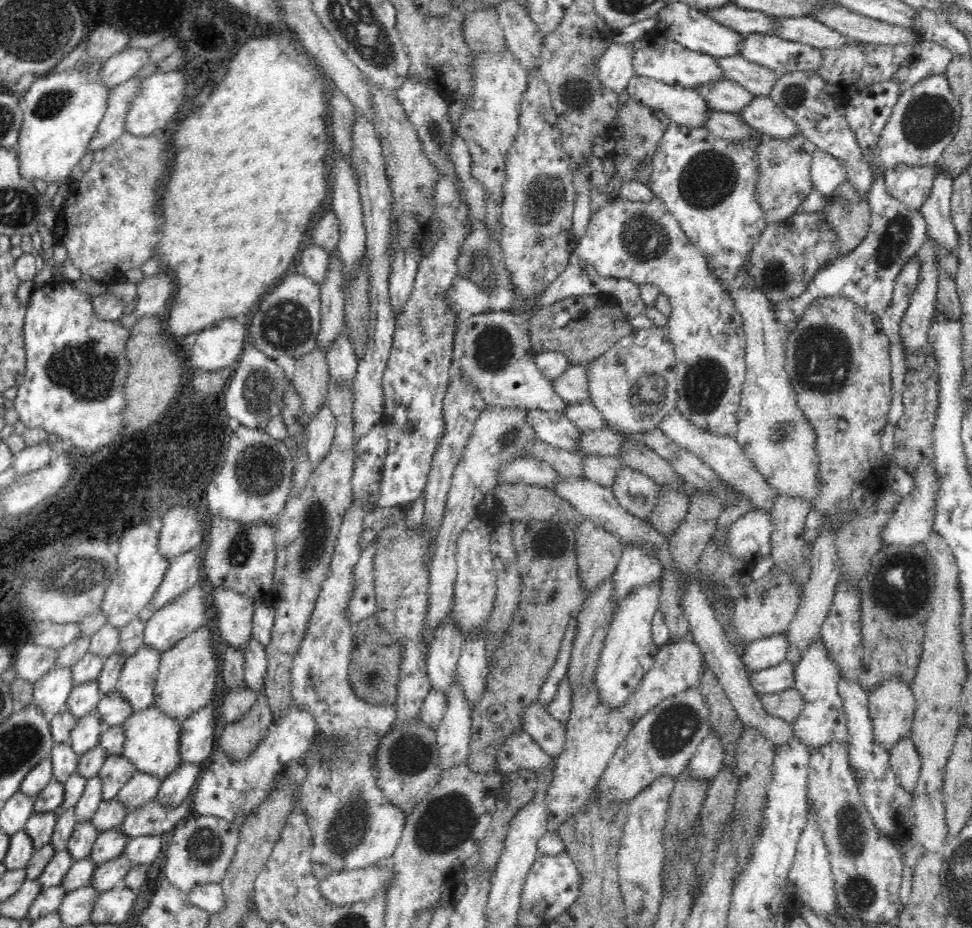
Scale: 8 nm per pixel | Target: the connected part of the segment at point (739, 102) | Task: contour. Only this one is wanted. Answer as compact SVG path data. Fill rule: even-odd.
M728 78L720 80L720 82L710 82L710 84L698 86L695 90L700 97L708 100L710 111L739 113L744 106L748 106L754 100L754 96L746 88Z

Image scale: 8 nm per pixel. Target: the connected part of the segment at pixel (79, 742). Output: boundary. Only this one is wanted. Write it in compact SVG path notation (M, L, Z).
M94 710L78 719L77 725L72 729L69 740L66 742L81 756L87 750L98 746L100 735L108 728L110 726L104 724L98 711Z

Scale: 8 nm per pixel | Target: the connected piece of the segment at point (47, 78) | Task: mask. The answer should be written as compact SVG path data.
M82 58L77 62L71 71L60 72L59 74L43 74L39 76L30 86L28 92L22 95L24 120L18 135L16 153L20 159L19 175L28 182L34 180L44 180L44 182L56 182L69 177L72 168L78 165L80 159L87 154L89 140L94 136L96 129L100 126L106 106L108 106L108 96L112 92L112 87L106 87L100 83L100 74L104 60L93 60L93 58Z

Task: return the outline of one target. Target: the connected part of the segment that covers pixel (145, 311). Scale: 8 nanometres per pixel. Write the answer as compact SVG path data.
M160 272L144 277L137 283L136 306L133 314L138 317L163 315L172 301L175 280Z

